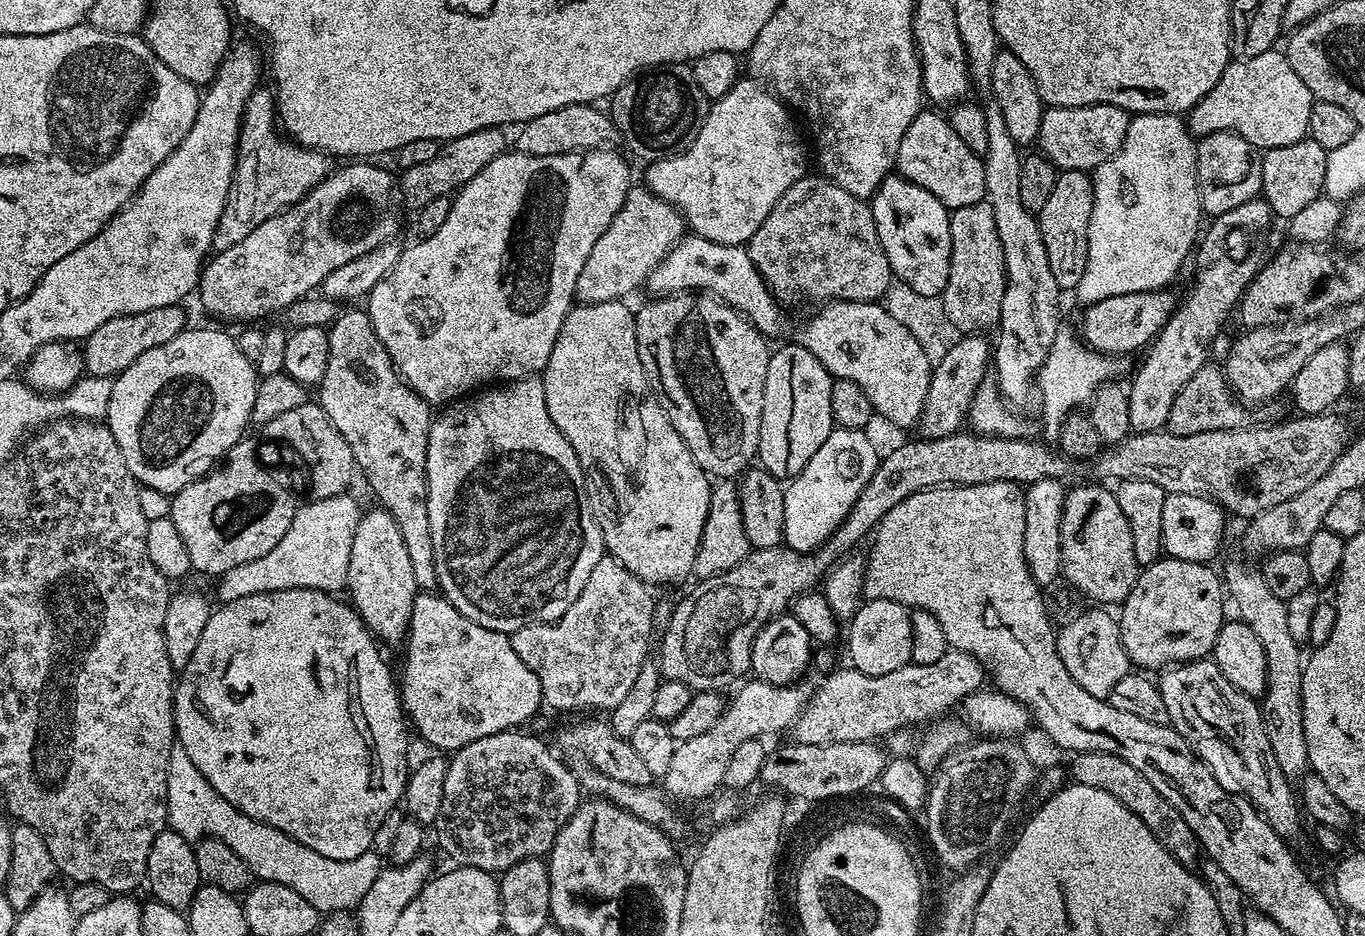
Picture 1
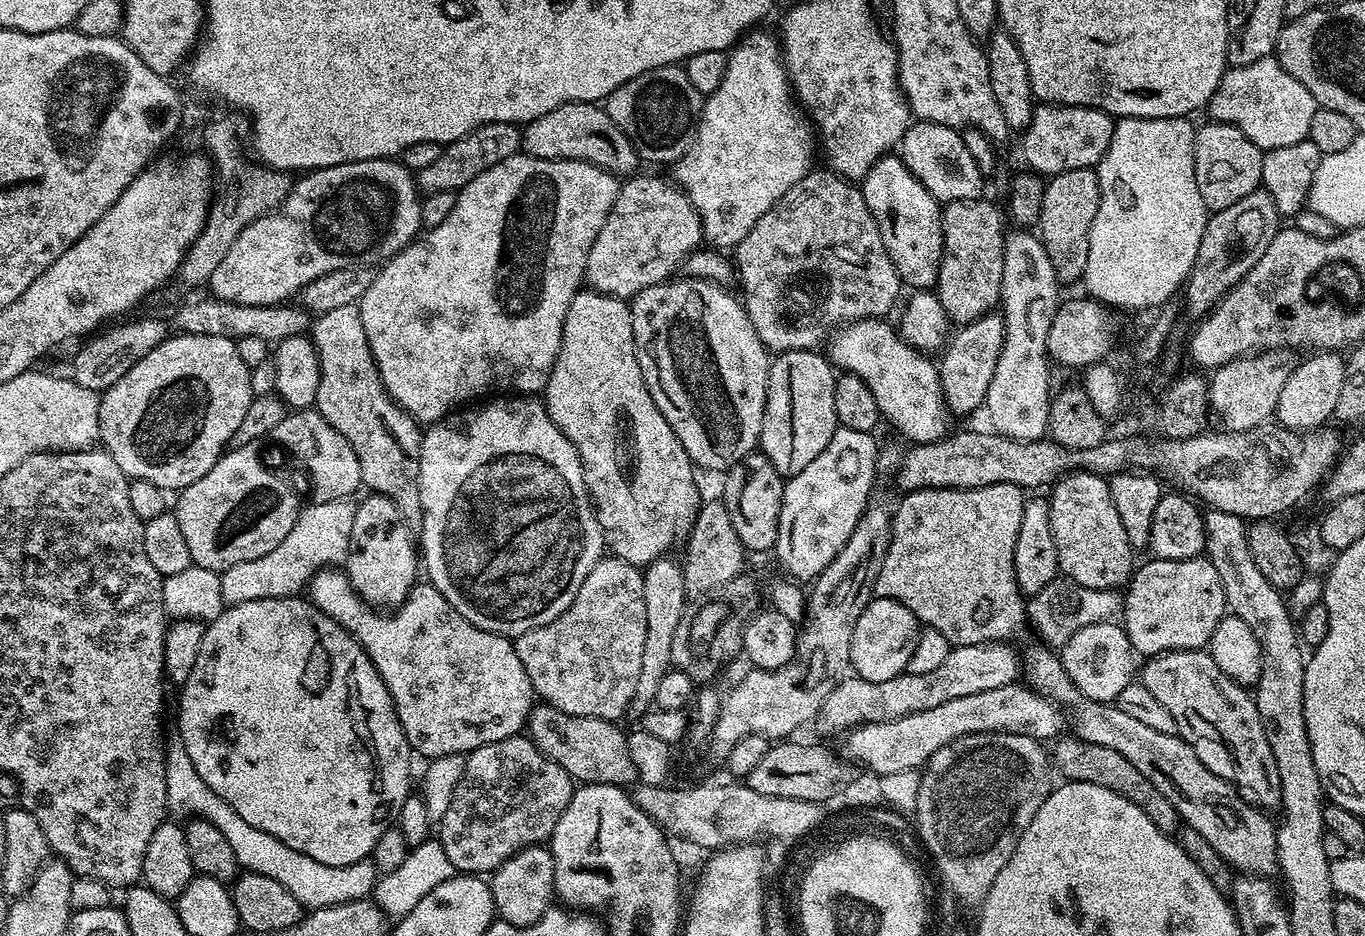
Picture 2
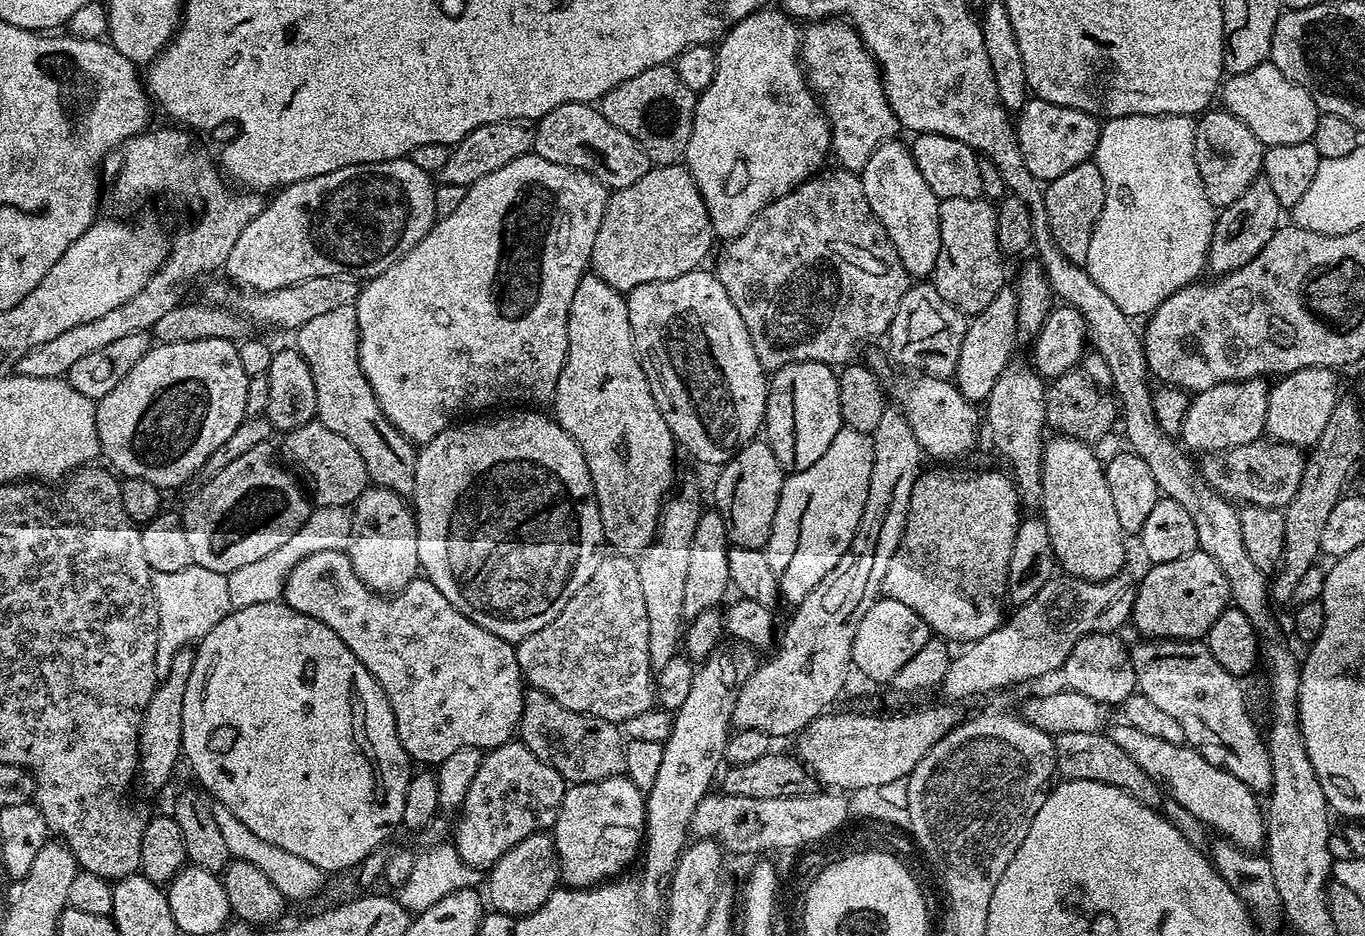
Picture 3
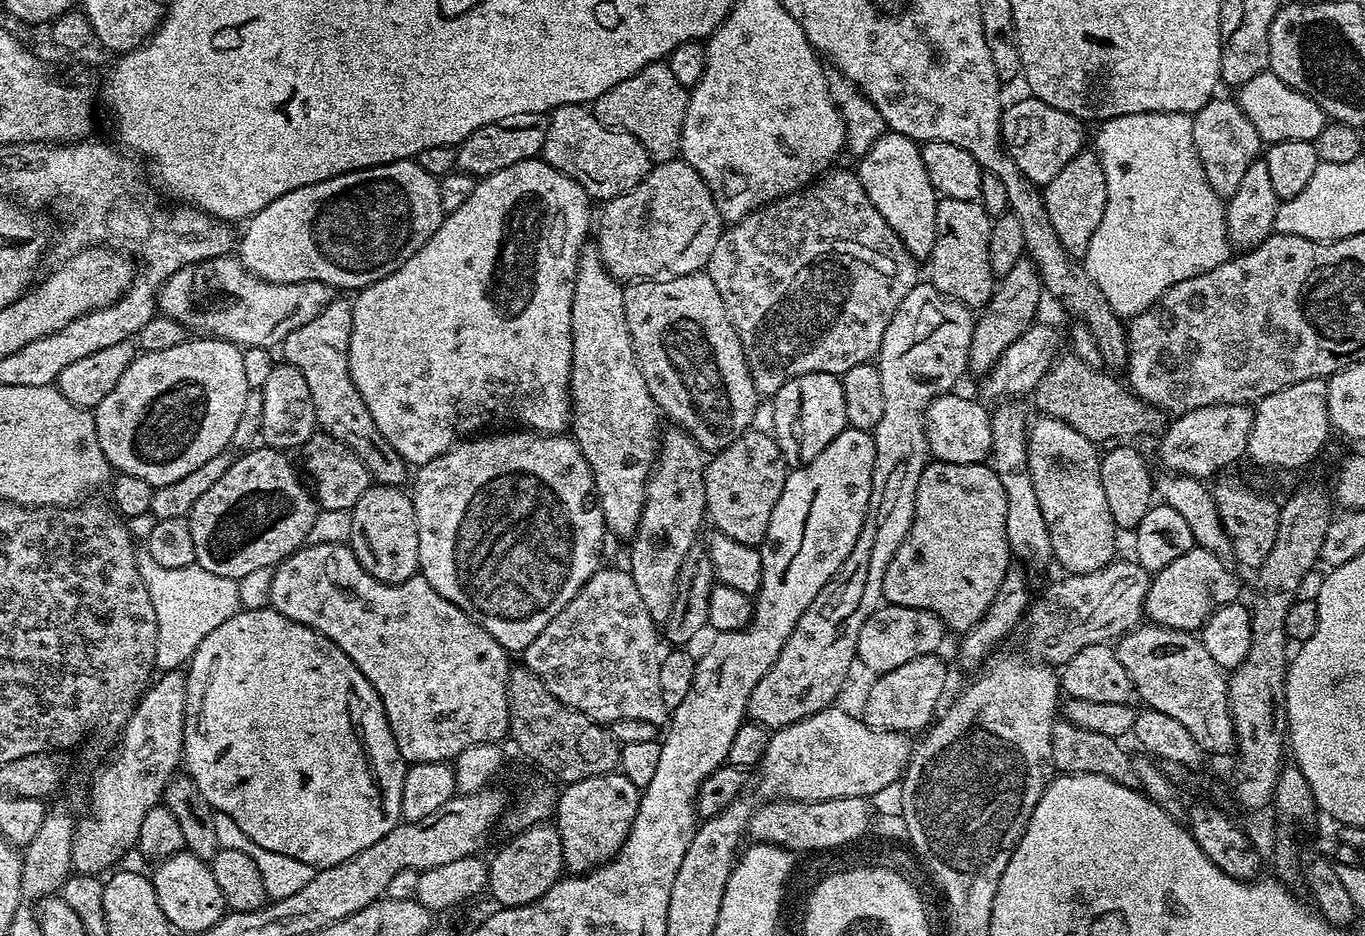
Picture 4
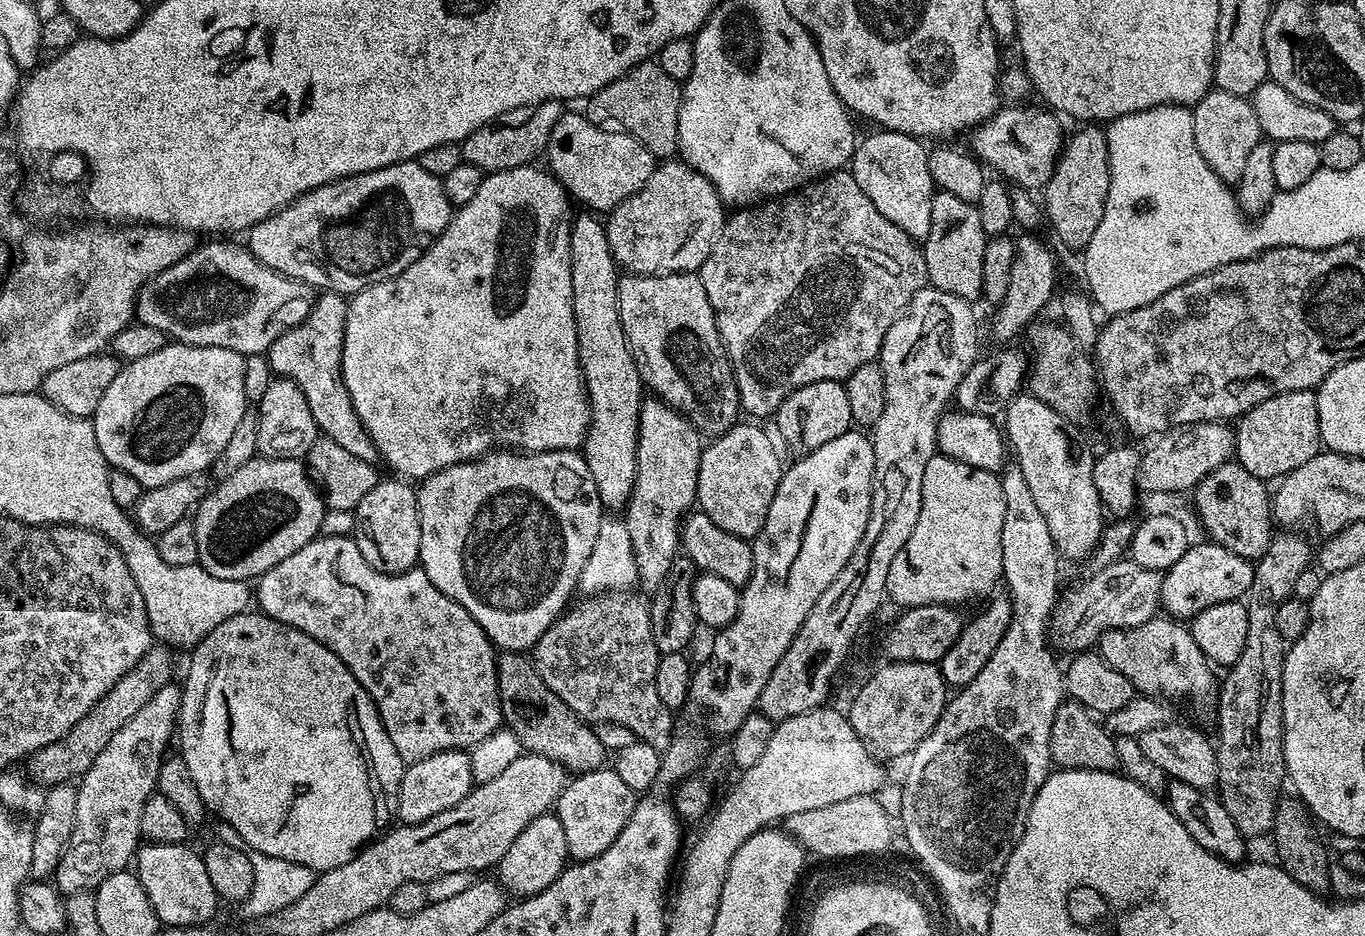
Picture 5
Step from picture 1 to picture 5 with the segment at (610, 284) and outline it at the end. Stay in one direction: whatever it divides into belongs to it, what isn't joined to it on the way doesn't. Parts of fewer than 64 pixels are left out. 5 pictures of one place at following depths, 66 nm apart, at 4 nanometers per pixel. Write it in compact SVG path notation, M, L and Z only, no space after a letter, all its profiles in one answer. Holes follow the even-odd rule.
M676 158L669 159L667 162L661 164L664 164L661 168L660 165L653 167L650 178L642 186L642 190L630 194L630 198L623 200L617 208L613 208L606 216L610 250L612 251L613 258L616 259L617 265L629 273L641 276L658 276L669 272L696 272L706 262L706 258L716 241L716 236L720 233L721 228L723 228L726 219L726 205L722 203L719 194L716 193L716 187L701 172L696 172L689 164L683 163Z

